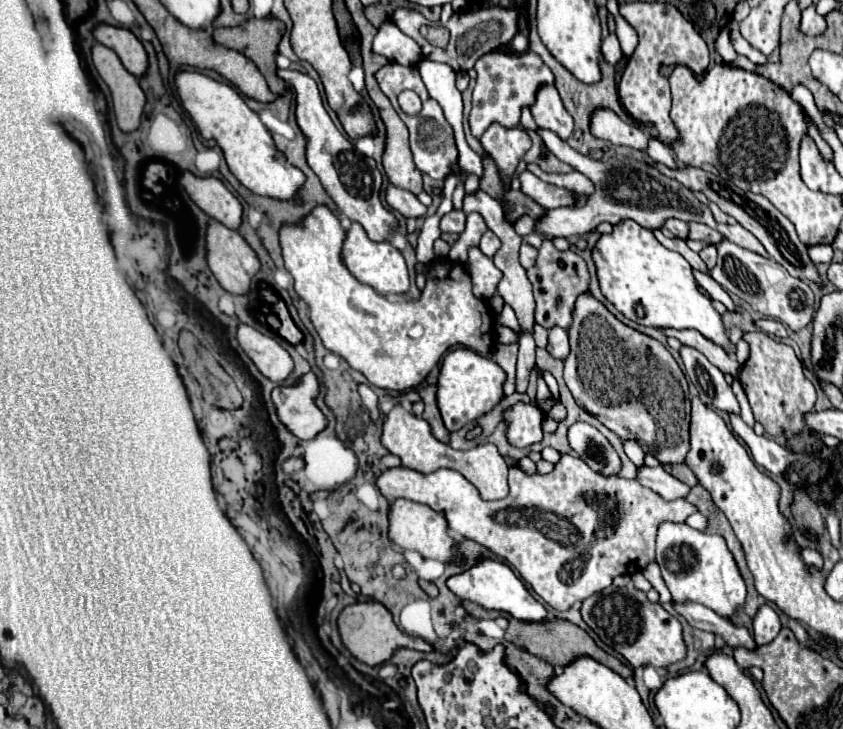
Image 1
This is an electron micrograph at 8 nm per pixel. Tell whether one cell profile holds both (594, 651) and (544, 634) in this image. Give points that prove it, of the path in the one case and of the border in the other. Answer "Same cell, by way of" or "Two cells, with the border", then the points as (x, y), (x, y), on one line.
Same cell, by way of (569, 638)

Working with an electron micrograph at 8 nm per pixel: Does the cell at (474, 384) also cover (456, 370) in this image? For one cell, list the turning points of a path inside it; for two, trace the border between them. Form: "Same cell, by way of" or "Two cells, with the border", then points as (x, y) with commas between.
Same cell, by way of (464, 378)

